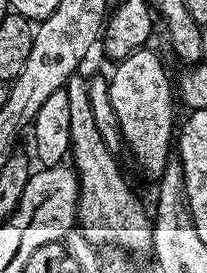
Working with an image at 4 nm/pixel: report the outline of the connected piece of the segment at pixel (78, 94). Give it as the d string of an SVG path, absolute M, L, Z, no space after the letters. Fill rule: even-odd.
M74 74L64 86L67 94L67 102L71 106L71 164L77 174L77 224L80 231L84 232L88 240L98 246L116 246L130 254L137 252L148 253L153 246L153 221L150 213L145 212L141 200L129 189L121 168L117 165L118 157L105 145L103 137L95 123L95 117L91 110L91 98L86 77Z

